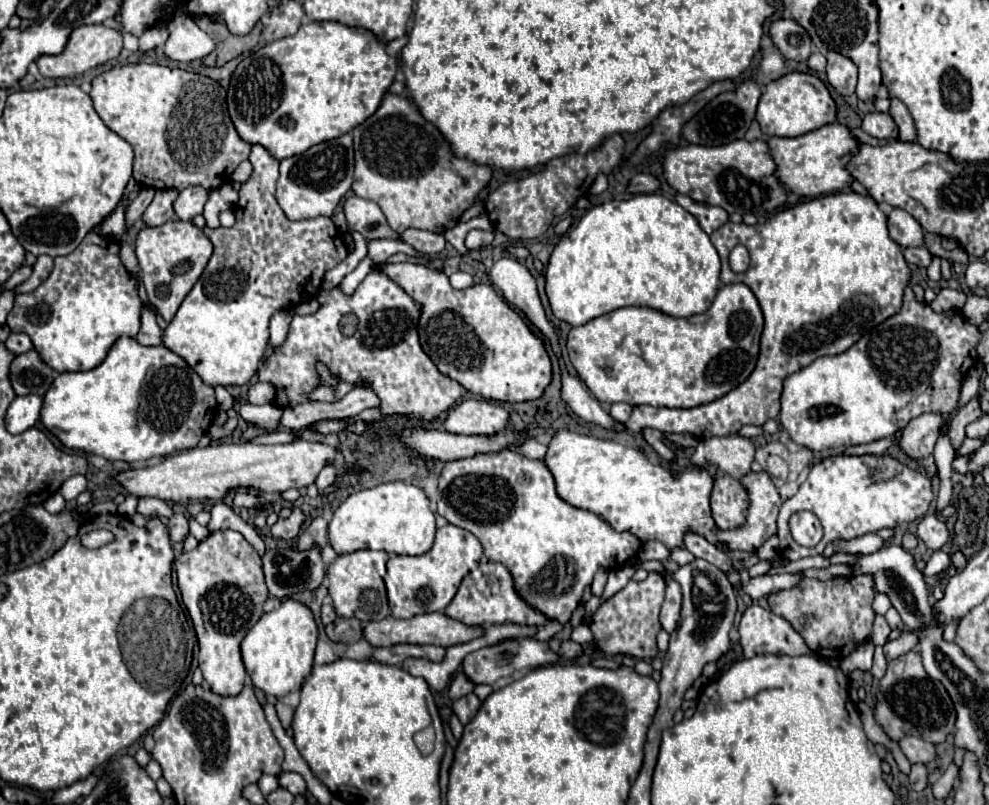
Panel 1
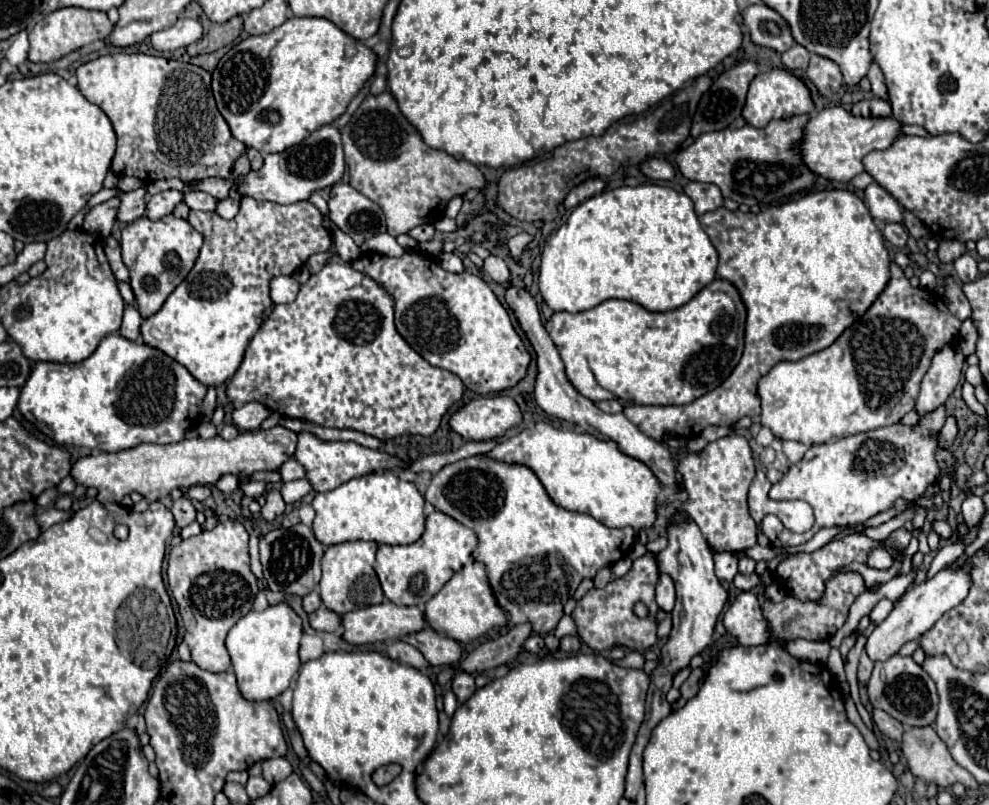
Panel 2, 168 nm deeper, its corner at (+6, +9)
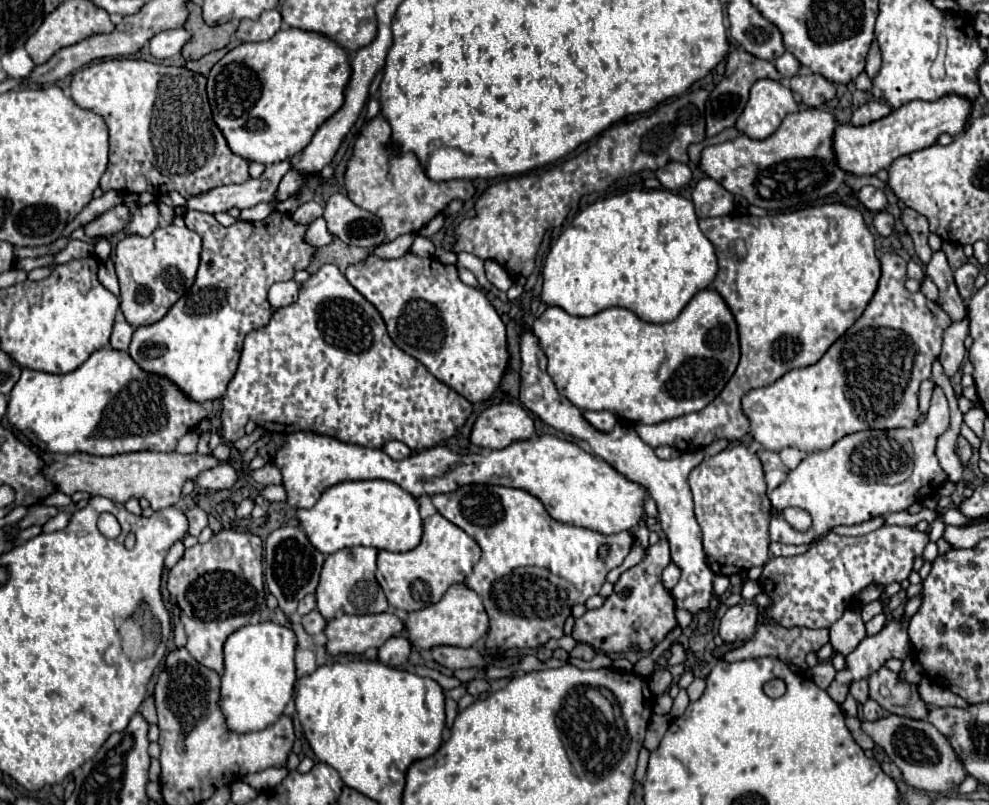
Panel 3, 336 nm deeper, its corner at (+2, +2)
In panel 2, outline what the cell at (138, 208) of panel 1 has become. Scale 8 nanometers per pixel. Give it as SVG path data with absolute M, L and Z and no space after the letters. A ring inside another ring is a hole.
M113 196L111 200L107 200L107 202L95 206L95 208L85 216L83 230L91 232L91 234L97 234L99 238L107 238L107 236L111 234L111 226L113 226L115 220L117 220L119 204L121 204L121 196Z

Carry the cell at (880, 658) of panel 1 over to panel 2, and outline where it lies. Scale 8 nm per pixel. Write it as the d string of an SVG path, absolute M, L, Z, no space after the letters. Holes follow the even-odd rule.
M863 650L863 654L861 654L861 662L859 662L859 672L857 672L857 676L859 676L859 682L867 682L869 680L869 676L871 676L871 672L873 672L873 660L865 654L865 650Z

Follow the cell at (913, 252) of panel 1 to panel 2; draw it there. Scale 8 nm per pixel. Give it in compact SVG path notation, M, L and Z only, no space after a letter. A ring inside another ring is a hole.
M887 224L887 226L883 228L883 236L885 236L893 246L897 246L897 248L905 248L905 246L907 246L907 238L909 238L905 226L901 226L901 224Z

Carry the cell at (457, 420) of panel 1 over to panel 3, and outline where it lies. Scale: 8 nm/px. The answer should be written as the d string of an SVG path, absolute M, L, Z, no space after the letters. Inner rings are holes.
M499 403L485 409L471 431L471 443L487 449L505 449L535 433L529 413L515 403Z

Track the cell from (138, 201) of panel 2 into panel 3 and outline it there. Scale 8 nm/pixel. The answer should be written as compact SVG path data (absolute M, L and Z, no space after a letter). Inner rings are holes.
M117 205L113 209L109 209L107 213L99 215L97 219L93 219L91 223L83 225L83 231L87 237L105 237L105 235L115 235L121 233L125 229L125 225L129 223L129 209L125 205Z

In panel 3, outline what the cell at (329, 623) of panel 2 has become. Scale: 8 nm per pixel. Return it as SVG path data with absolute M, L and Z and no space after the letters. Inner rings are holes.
M313 609L311 613L303 615L301 625L303 625L303 629L305 629L309 635L317 635L317 633L323 633L327 621L321 617L321 613L317 613L317 609Z

